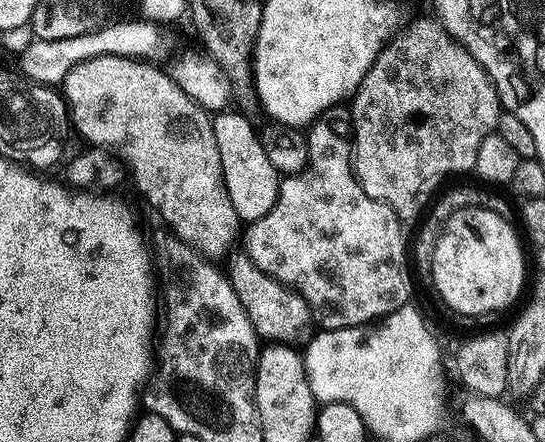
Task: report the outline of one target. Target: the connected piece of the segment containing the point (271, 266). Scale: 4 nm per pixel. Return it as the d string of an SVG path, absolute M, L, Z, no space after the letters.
M326 120L313 121L307 130L308 167L281 180L274 207L243 230L242 245L244 241L243 252L259 269L266 271L266 275L278 279L306 299L320 329L345 329L368 325L409 304L413 300L413 270L410 268L410 245L404 242L405 226L386 203L362 191L356 180L349 138L345 134L343 137Z

